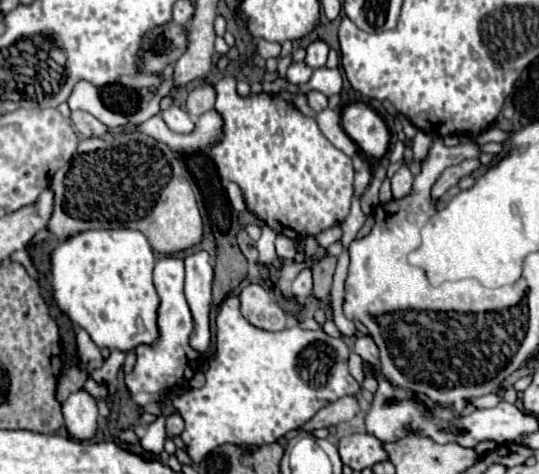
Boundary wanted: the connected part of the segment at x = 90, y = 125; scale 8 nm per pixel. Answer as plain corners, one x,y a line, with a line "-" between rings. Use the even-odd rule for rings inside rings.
71,111
71,123
83,137
103,137
109,127
85,111

